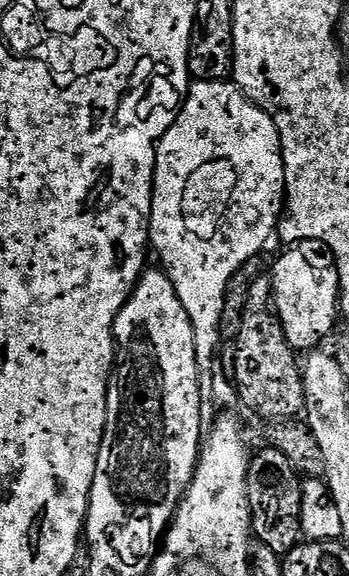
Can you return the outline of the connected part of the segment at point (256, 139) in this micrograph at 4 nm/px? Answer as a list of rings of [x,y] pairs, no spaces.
[[[231,80],[226,81],[196,81],[189,84],[188,96],[185,97],[180,111],[176,115],[176,122],[162,135],[160,142],[156,144],[156,170],[152,176],[152,214],[150,215],[150,227],[148,228],[148,240],[154,253],[160,256],[159,268],[170,279],[190,323],[194,327],[194,347],[198,359],[198,383],[206,386],[206,393],[212,396],[212,402],[207,402],[206,417],[209,422],[215,423],[225,416],[228,405],[236,405],[235,384],[230,380],[229,370],[220,362],[220,320],[224,317],[224,300],[228,297],[228,284],[232,281],[232,276],[267,243],[277,232],[282,220],[282,214],[286,209],[286,194],[284,184],[286,183],[286,171],[284,170],[284,160],[282,159],[282,143],[278,135],[278,127],[270,119],[270,115],[263,109],[259,109],[247,95]]]

